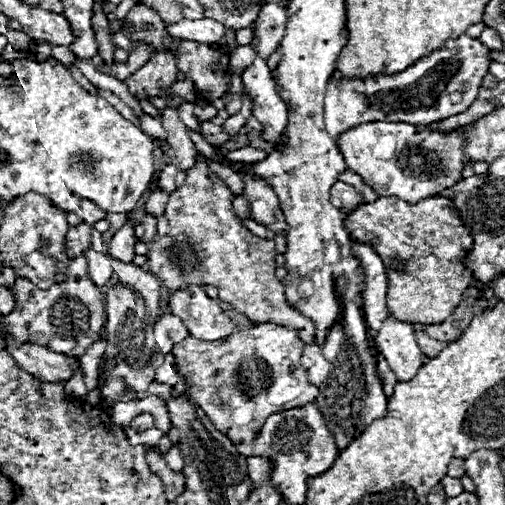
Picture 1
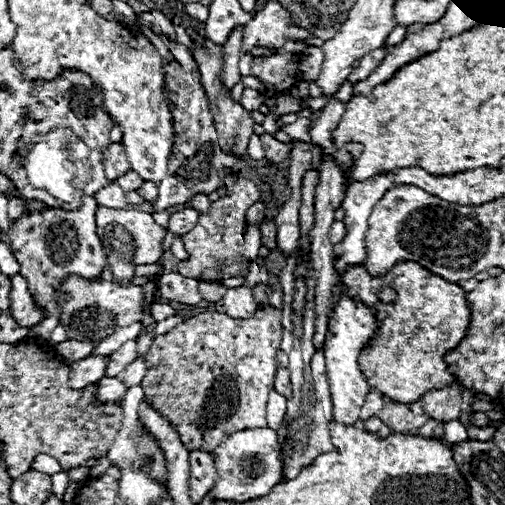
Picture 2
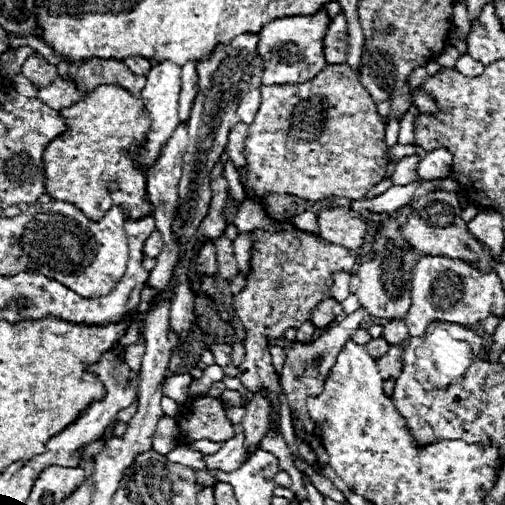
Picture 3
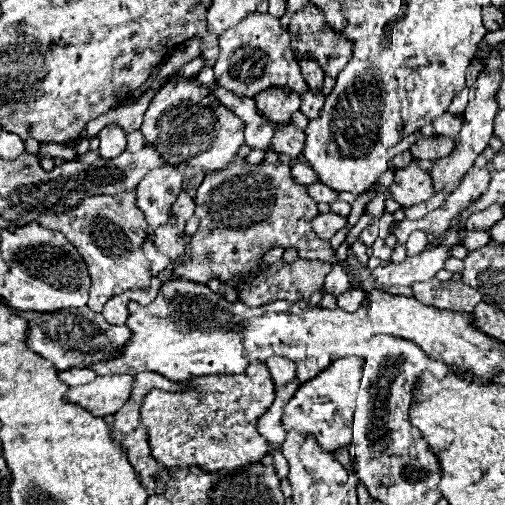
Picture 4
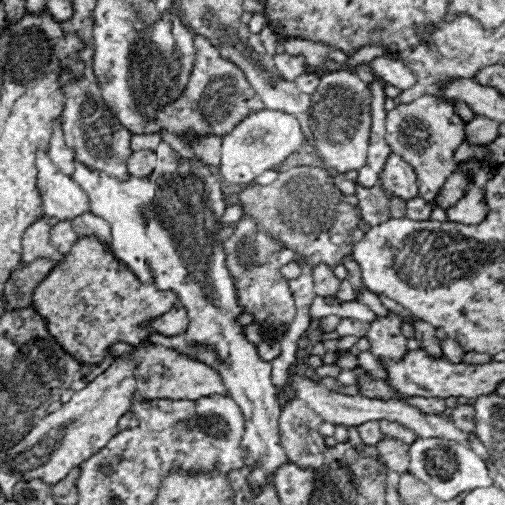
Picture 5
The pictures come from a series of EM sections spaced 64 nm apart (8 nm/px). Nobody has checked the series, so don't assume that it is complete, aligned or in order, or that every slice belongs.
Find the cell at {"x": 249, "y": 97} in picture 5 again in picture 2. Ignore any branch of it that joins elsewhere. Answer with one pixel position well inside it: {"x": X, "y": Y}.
{"x": 213, "y": 372}

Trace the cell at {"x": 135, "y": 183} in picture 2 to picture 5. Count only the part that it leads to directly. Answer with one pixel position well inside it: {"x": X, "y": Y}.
{"x": 418, "y": 211}

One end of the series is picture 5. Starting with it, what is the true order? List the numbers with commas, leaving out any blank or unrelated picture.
5, 4, 1, 3, 2

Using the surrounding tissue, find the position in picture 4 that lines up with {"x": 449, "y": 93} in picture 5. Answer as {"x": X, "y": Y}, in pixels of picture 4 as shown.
{"x": 233, "y": 11}

